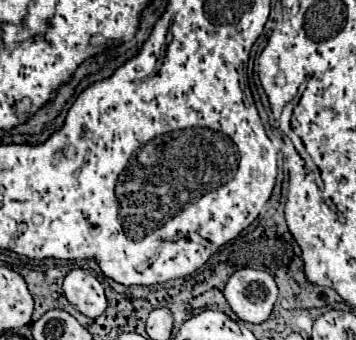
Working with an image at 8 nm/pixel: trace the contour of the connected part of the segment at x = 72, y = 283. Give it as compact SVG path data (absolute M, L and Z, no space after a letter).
M74 268L64 278L64 296L84 316L98 318L106 310L104 286L98 278L84 268Z

